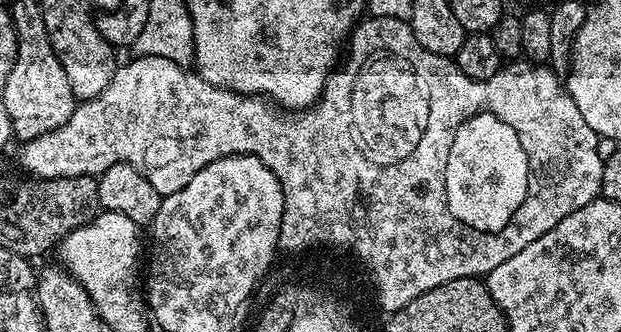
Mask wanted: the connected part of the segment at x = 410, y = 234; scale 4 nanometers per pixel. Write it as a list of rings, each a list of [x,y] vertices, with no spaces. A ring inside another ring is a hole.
[[[370,16],[369,18],[359,19],[354,26],[353,32],[348,37],[348,43],[345,45],[344,59],[326,79],[322,97],[312,107],[298,111],[283,110],[273,103],[267,102],[261,96],[242,96],[239,92],[234,92],[230,88],[212,86],[208,82],[204,82],[204,78],[199,76],[197,71],[190,68],[181,68],[176,62],[168,62],[168,58],[135,55],[133,59],[128,61],[127,64],[119,63],[115,67],[114,77],[110,79],[106,89],[100,94],[96,94],[96,98],[81,101],[75,107],[72,118],[68,118],[66,124],[61,124],[56,130],[52,130],[48,134],[42,134],[40,138],[35,140],[27,140],[21,145],[23,170],[31,172],[29,174],[31,177],[40,180],[81,175],[97,178],[101,176],[104,170],[108,170],[108,166],[131,164],[136,166],[136,170],[140,170],[140,174],[144,174],[144,178],[148,178],[148,182],[152,182],[152,186],[156,186],[156,190],[162,196],[170,196],[176,190],[188,186],[188,182],[192,182],[192,174],[196,174],[201,168],[216,162],[220,158],[255,156],[260,158],[260,162],[264,162],[264,166],[268,166],[268,170],[272,170],[272,174],[276,174],[284,194],[282,225],[278,231],[279,249],[284,253],[285,251],[306,252],[309,248],[351,248],[354,251],[355,258],[374,275],[374,284],[378,287],[379,294],[382,295],[382,308],[386,311],[386,314],[393,314],[400,311],[401,308],[406,308],[408,302],[420,298],[420,294],[424,294],[436,286],[444,286],[444,282],[452,282],[456,278],[468,278],[469,276],[485,277],[487,272],[496,270],[496,266],[500,266],[500,262],[508,262],[508,258],[512,258],[512,254],[520,254],[520,250],[524,250],[524,246],[528,246],[528,242],[536,242],[536,238],[548,234],[548,230],[552,230],[552,226],[556,226],[556,222],[568,218],[568,214],[580,210],[580,206],[588,206],[593,200],[599,199],[602,195],[604,152],[598,149],[600,137],[594,133],[592,126],[588,126],[588,122],[584,122],[584,114],[580,114],[580,110],[576,110],[576,102],[572,102],[570,93],[566,91],[565,83],[551,67],[542,62],[510,62],[502,67],[499,72],[492,74],[492,78],[473,80],[468,78],[468,74],[464,74],[458,69],[458,65],[454,63],[451,57],[432,54],[428,50],[424,50],[424,46],[420,46],[420,42],[416,42],[416,34],[410,29],[409,23],[404,20],[397,20],[394,16]],[[424,92],[428,92],[428,100],[430,100],[428,102],[428,108],[430,108],[428,112],[430,114],[426,114],[426,116],[430,116],[430,120],[426,120],[426,122],[422,120],[422,94]],[[512,100],[518,102],[516,108],[510,106]],[[482,106],[492,106],[492,110],[496,110],[496,120],[498,120],[498,116],[506,116],[506,120],[516,126],[516,130],[522,136],[522,142],[524,142],[524,146],[528,150],[528,156],[530,156],[530,162],[532,162],[532,172],[534,172],[532,174],[530,198],[526,200],[524,208],[520,210],[520,214],[516,218],[516,224],[508,226],[502,232],[502,238],[490,238],[488,236],[486,240],[482,236],[466,234],[460,226],[456,226],[454,220],[450,220],[450,216],[446,212],[446,204],[444,204],[442,182],[440,182],[442,166],[444,166],[444,160],[446,160],[446,154],[448,154],[448,146],[450,146],[450,138],[452,138],[454,128],[458,126],[458,122],[466,114],[472,114],[474,108],[482,108]],[[514,110],[516,110],[518,116],[512,116]],[[438,140],[444,142],[444,146],[442,146],[444,150],[436,150],[438,144],[442,144]]]

